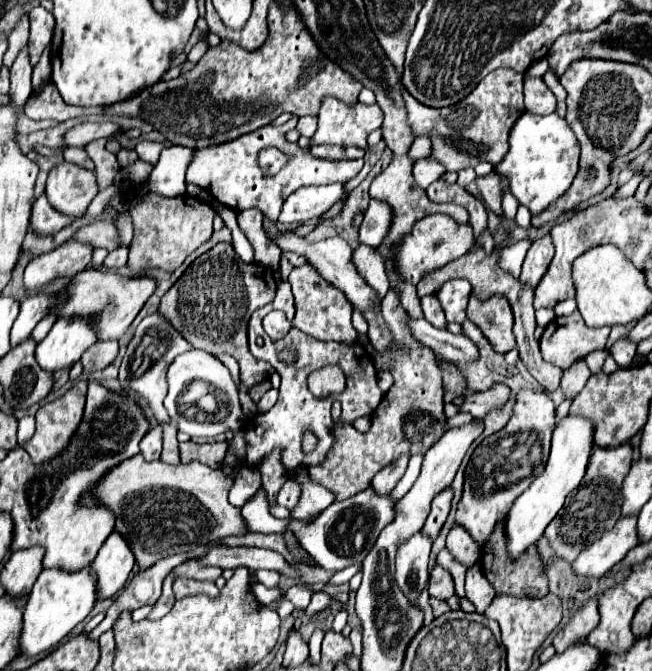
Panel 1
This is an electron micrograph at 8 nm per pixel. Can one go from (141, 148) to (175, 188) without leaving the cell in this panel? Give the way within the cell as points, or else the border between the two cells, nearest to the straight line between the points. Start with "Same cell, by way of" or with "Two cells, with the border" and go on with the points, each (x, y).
Two cells, with the border (153, 166), (156, 166), (158, 164), (160, 153), (164, 149), (174, 146), (175, 144)

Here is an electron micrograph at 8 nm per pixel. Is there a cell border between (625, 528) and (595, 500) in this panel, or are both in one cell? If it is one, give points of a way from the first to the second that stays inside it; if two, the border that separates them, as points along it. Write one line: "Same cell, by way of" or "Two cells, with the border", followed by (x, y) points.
Two cells, with the border (572, 562), (578, 558), (578, 555), (584, 549), (587, 549), (594, 541), (600, 539), (606, 531), (612, 529), (621, 516)

